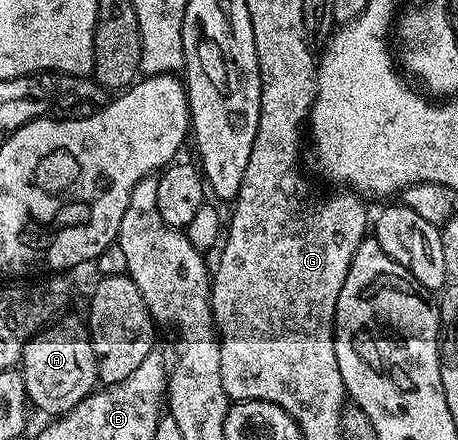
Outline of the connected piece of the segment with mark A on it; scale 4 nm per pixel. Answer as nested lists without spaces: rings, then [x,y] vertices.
[[[66,316],[36,332],[23,347],[21,371],[30,407],[40,408],[47,418],[67,415],[73,406],[96,391],[100,383],[99,359],[93,354],[91,333],[86,323],[80,317],[78,320],[75,316]]]

